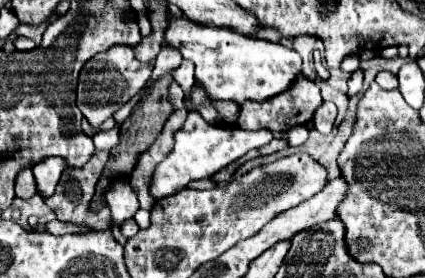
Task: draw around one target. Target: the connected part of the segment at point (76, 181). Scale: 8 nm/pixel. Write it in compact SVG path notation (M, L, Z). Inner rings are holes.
M97 151L91 161L83 167L83 169L65 169L61 175L61 181L57 185L57 191L53 197L45 199L45 203L55 211L59 221L67 221L67 223L75 223L75 225L83 225L91 231L105 231L111 229L111 223L107 219L107 213L91 213L89 211L89 203L95 195L95 185L103 173L103 167L107 163L107 151Z

